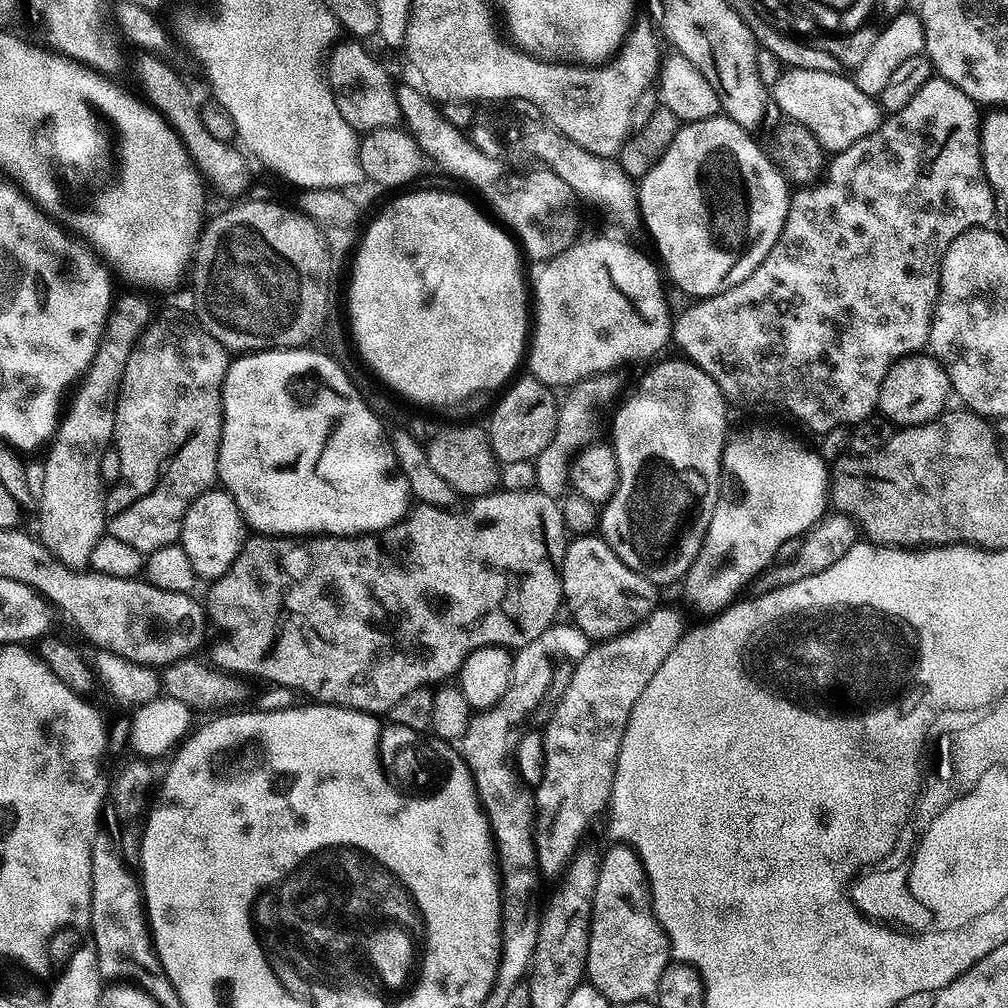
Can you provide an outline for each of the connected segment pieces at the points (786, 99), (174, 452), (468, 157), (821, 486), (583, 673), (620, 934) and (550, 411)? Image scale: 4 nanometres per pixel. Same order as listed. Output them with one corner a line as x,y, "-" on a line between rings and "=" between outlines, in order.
788,70
780,77
778,91
780,91
780,108
785,112
789,121
796,121
804,127
808,127
817,142
820,143
825,153
835,154
844,152
854,142
866,138
874,130
878,130
882,123
882,109
877,97
862,94
853,79
846,80
842,74
835,72
819,72
818,70
=
165,308
158,313
160,320
150,322
133,346
121,380
126,382
126,386
144,388
148,392
148,406
144,410
124,410
124,414
132,414
126,418
132,418
136,424
142,422
144,430
120,430
120,416
115,412
111,443
118,454
118,462
122,462
122,470
120,479
111,485
105,502
107,535
119,538
145,554
177,543
186,510
217,483
218,454
224,425
224,379
230,363
229,349
214,339
195,318
167,312
=
401,83
396,90
407,131
411,132
431,163
433,160
442,171
465,180
496,211
495,219
510,230
527,259
529,256
539,262
553,260
581,239
581,205
576,193
566,186
566,182
562,182
562,178
558,178
558,174
543,166
537,167
537,172
515,172
503,164
500,156
482,154
482,150
474,146
471,135
455,128
438,107
437,101
413,84
=
748,428
737,436
736,433
729,435
724,445
720,497
700,553
694,558
688,575
682,581
685,598
698,611
708,612
704,614
723,612
743,593
740,591
747,584
749,587
760,573
773,567
777,559
775,556
787,540
795,541
803,537
808,529
821,520
830,504
829,492
830,468
815,447
807,448
802,441
776,428
=
658,606
647,618
629,632
623,632
622,635
614,637
612,640
602,640
593,643
586,655
582,658
582,662
578,662
578,666
574,670
574,674
570,678
570,682
566,686
566,690
562,694
562,698
557,702
555,708
552,709
547,717
548,725
542,728
544,738
544,773
539,784
535,785
534,795
536,797
536,860
540,863
541,873
556,872
555,874
563,873
567,867
569,860
576,854
580,845
580,838
584,831
591,824
592,819
599,814
600,811
609,807
612,798
612,783
614,782
614,774
616,773
616,763
618,762
618,754
622,746
622,734
626,734
626,726
630,714
634,710
634,706
638,702
638,698
642,694
642,690
646,690
646,686
650,682
650,678
654,678
654,674
658,674
658,666
662,666
662,662
666,662
666,658
670,654
670,650
674,650
674,646
678,646
678,642
684,636
686,631
686,623
684,624
682,616
676,608
664,608
=
624,842
611,846
608,853
600,856
598,886
592,899
586,980
610,1003
620,1006
655,997
658,978
662,978
662,970
670,962
670,945
652,908
652,890
639,853
=
519,380
503,393
505,396
497,402
496,409
492,412
492,421
486,424
488,441
491,442
496,459
501,465
523,460
535,461
536,456
546,450
556,429
558,399
552,393
555,391
541,380

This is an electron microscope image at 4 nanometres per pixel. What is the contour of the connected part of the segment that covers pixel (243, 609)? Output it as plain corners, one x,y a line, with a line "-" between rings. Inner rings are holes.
497,490
488,493
486,496
475,497
471,501
469,508
461,507
459,510
449,510
446,508
435,508
429,504
417,503
415,507
409,511
408,515
401,518
397,524
391,524
389,528
384,528
381,532
365,534
363,536
309,536
307,538
281,538
278,536
265,536
263,534
252,534
245,539
244,544
240,547
238,558
234,558
234,562
230,566
230,570
226,570
226,574
222,574
216,580
211,581
208,592
208,600
206,599
206,611
211,618
211,621
224,628
224,632
228,637
217,646
210,657
211,663
215,667
233,674
237,674
242,678
248,676
258,676
264,680
269,680
272,684
281,684
284,688
297,688
300,692
305,692
308,698
321,704
336,704
340,708
353,708
359,712
370,712
373,714
388,714
393,706
393,703
403,697
411,689
423,689
425,686
439,685
441,682
447,681
449,678
455,677
459,673
462,662
474,650
486,648
489,646
499,646
509,650
519,650
525,648
530,642
534,642
534,638
538,638
538,634
545,632
547,628
552,627
557,619
556,611
561,611
564,591
562,590
562,582
560,581
560,563
564,561
564,551
568,548
570,539
569,533
564,527
564,519
562,518
562,510
558,503
557,497
547,496
539,490
529,490
526,492
505,492

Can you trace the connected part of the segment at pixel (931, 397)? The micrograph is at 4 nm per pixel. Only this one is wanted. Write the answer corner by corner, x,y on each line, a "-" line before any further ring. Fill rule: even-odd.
905,354
899,360
895,360
889,366
888,373
882,379
880,388
880,403
878,405
879,415
885,416
896,426
911,426
914,424
925,424
935,420
941,412
949,407
950,385
948,376
944,369
928,354

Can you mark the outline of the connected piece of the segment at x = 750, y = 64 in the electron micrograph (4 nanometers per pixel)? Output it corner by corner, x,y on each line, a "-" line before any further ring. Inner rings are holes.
731,10
718,12
704,25
704,35
710,42
710,50
716,67
715,83
720,93
720,107
723,115
733,120
740,128
755,130
768,112
769,89
758,78
756,53
758,45
751,30

